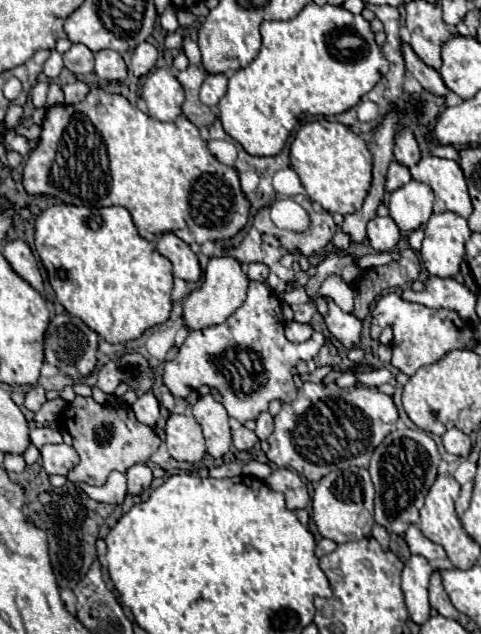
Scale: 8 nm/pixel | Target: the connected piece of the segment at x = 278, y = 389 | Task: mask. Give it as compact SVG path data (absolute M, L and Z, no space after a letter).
M250 282L244 304L224 324L188 334L188 338L184 340L184 344L178 350L178 356L172 362L164 364L162 378L174 398L188 398L190 388L196 390L200 386L210 386L212 390L216 390L222 396L222 406L226 408L226 412L244 424L246 420L256 420L258 414L266 412L268 404L272 400L294 402L298 390L294 386L290 370L294 368L294 364L300 358L314 358L322 344L324 344L324 336L320 332L316 332L304 344L290 342L284 336L284 316L282 316L282 304L280 304L278 296L266 284Z

